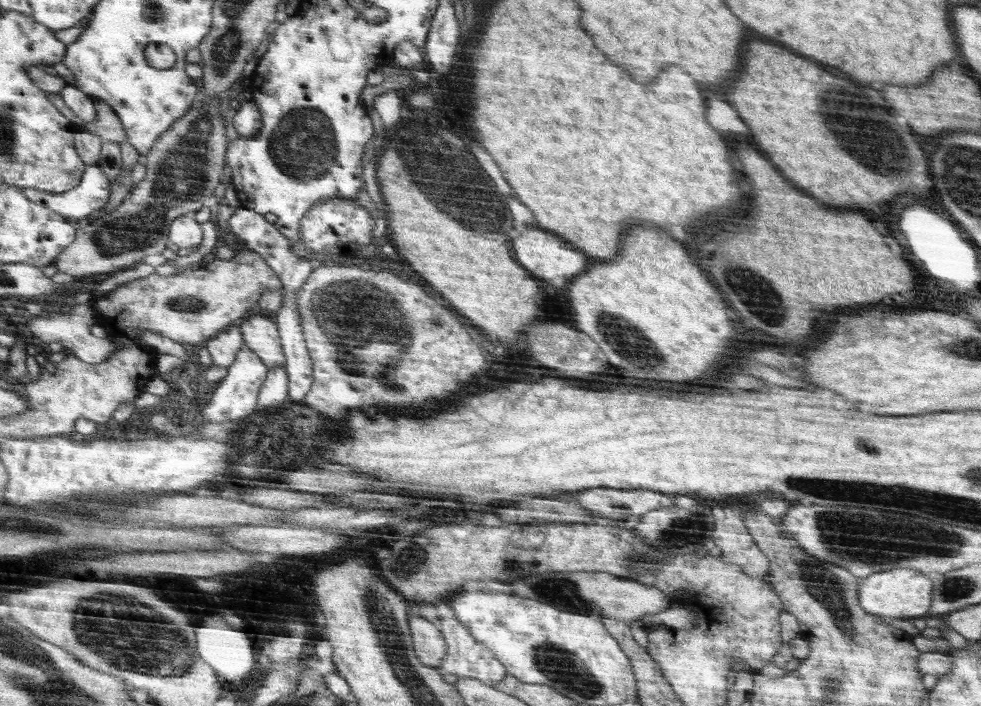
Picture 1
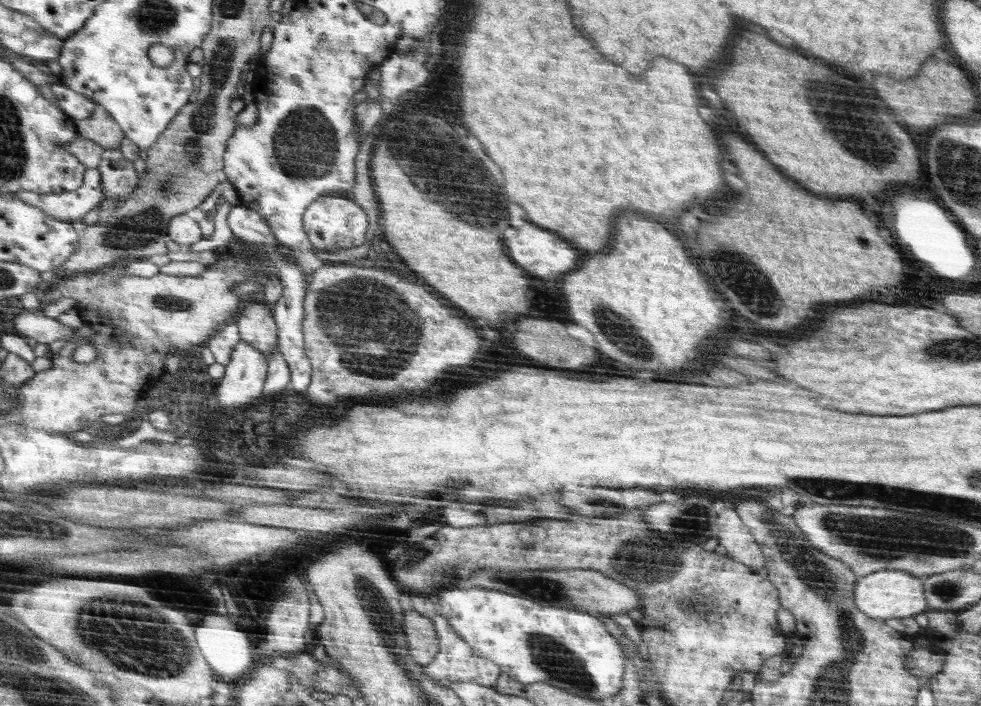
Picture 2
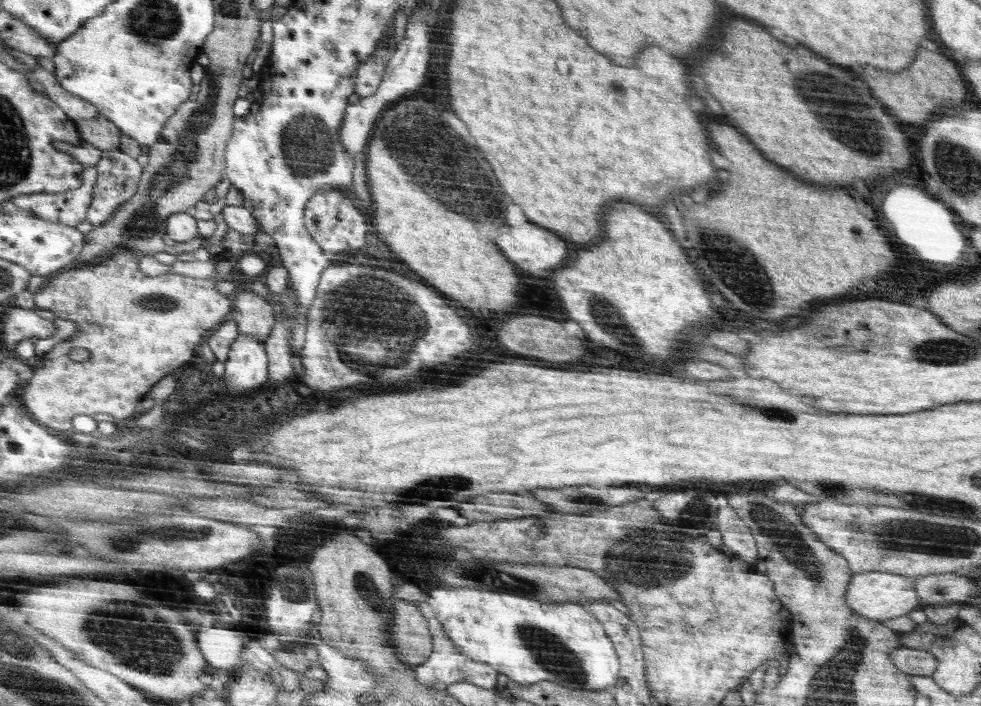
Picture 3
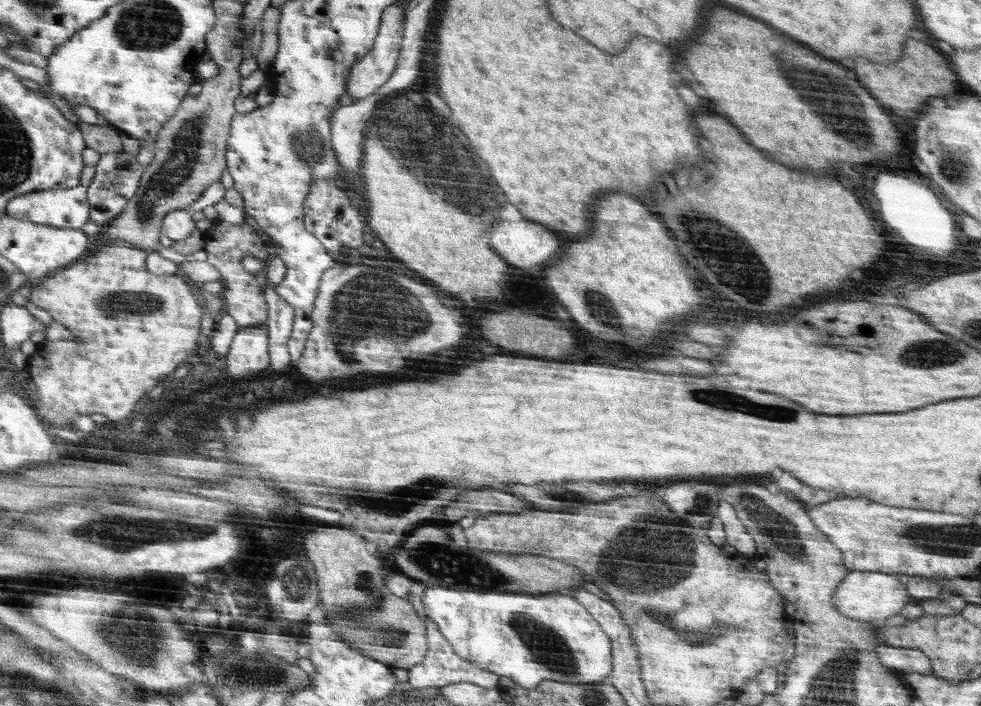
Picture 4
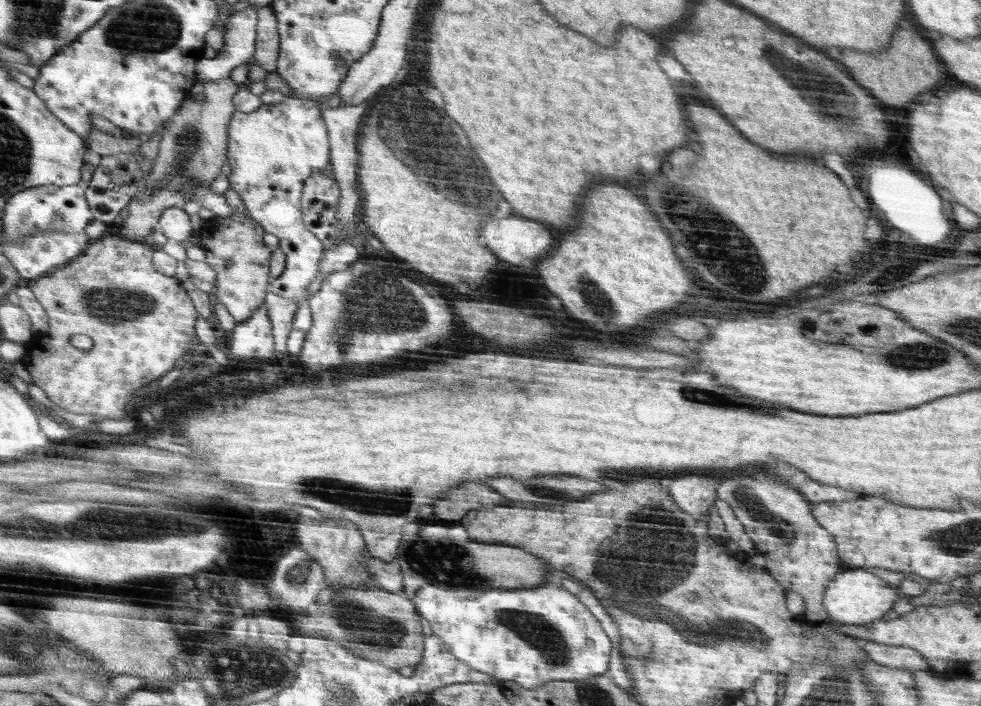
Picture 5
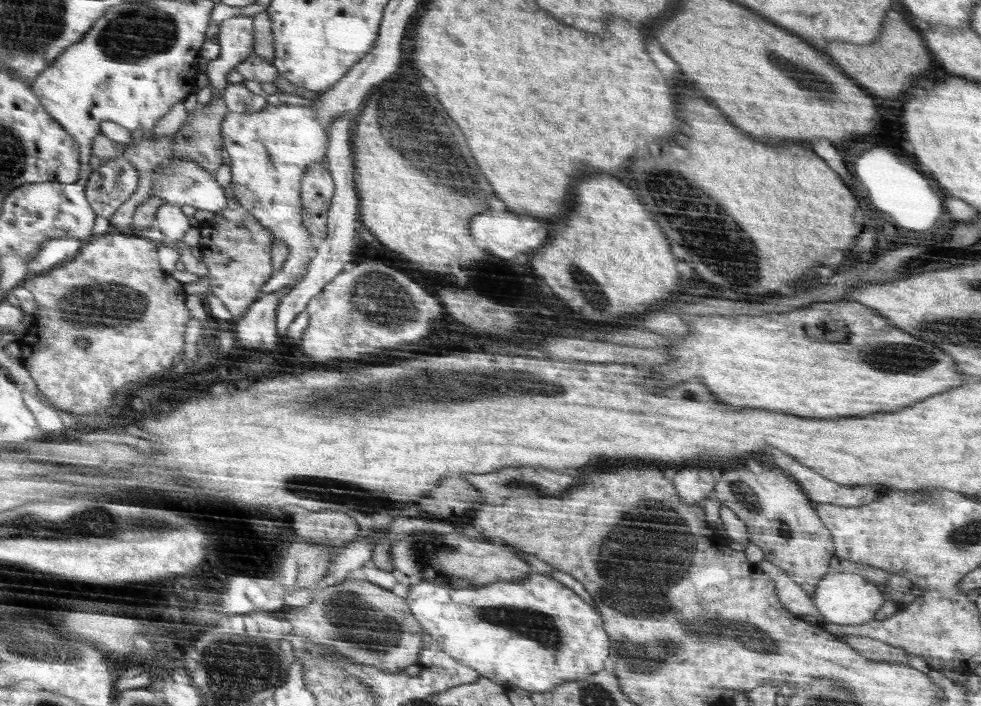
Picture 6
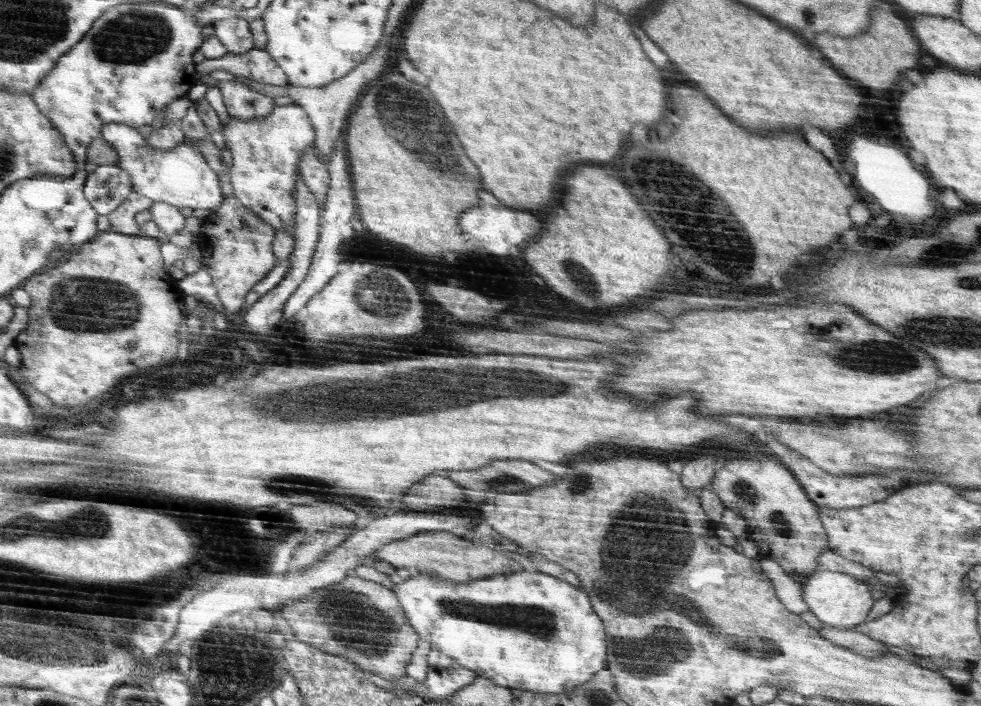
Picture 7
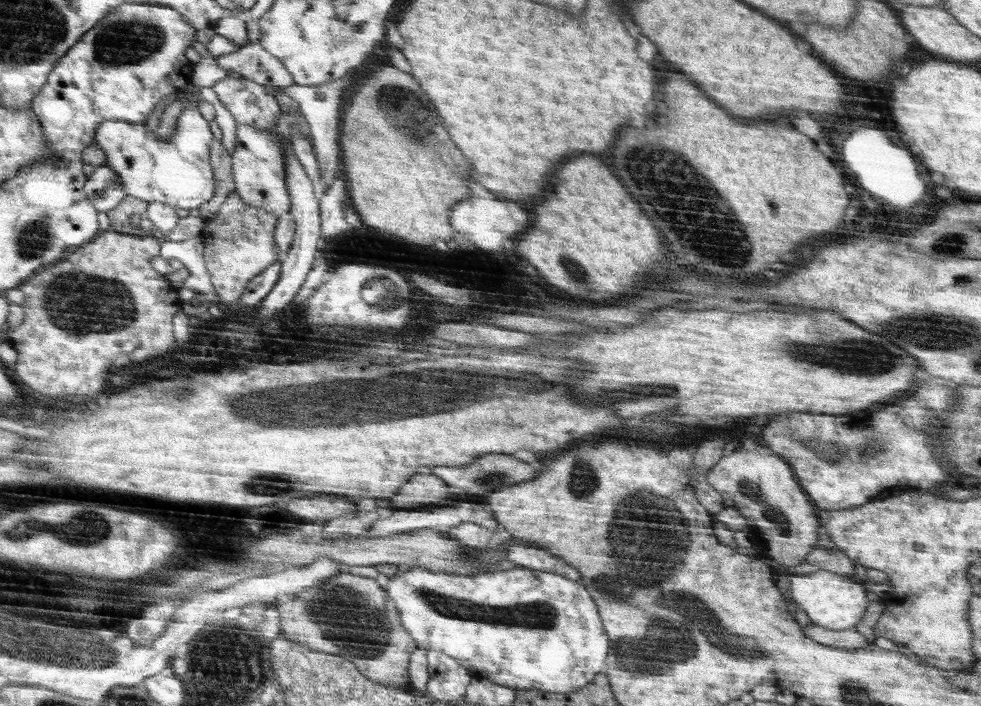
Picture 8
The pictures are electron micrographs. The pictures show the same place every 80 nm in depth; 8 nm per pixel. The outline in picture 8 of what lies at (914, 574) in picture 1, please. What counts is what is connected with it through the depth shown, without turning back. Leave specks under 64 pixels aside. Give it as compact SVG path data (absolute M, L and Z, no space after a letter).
M820 570L805 575L793 575L791 578L791 598L801 606L815 625L830 630L854 628L864 616L866 610L866 590L858 582L852 582L844 575L828 570Z

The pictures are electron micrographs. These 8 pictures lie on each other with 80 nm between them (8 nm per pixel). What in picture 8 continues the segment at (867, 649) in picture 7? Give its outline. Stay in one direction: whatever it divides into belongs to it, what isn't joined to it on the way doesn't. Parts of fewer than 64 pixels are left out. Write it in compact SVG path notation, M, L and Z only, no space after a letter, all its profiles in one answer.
M812 623L802 626L802 632L817 643L836 648L861 649L868 645L874 645L872 640L868 640L856 632L854 628L836 631Z

